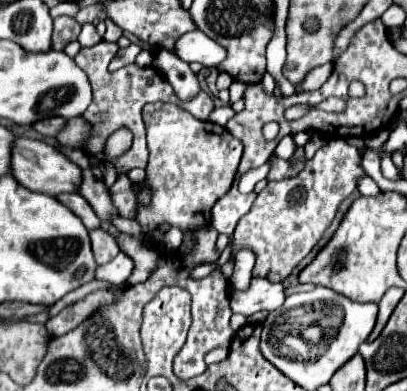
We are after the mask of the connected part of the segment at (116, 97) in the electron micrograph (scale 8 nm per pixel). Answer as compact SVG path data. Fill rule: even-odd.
M98 42L96 46L90 46L90 48L82 48L80 54L74 58L76 64L88 74L90 78L90 84L92 84L92 92L94 92L94 100L92 104L88 106L88 110L84 112L84 118L96 128L96 136L92 136L86 144L86 152L90 156L96 156L100 160L108 160L104 156L104 142L106 138L118 130L120 126L128 126L134 134L134 142L132 142L132 148L120 156L118 160L114 160L114 166L118 172L128 172L130 168L146 168L146 162L148 162L149 151L146 141L146 127L142 122L142 106L148 103L162 102L162 103L174 103L178 106L182 106L186 112L190 112L194 118L210 118L212 110L214 110L214 100L210 94L206 92L200 92L196 98L192 98L190 102L180 102L176 96L174 96L174 90L172 86L168 84L168 80L152 66L148 68L138 68L134 64L128 64L116 72L108 72L108 64L112 60L112 56L118 52L118 44L112 44L112 42Z

